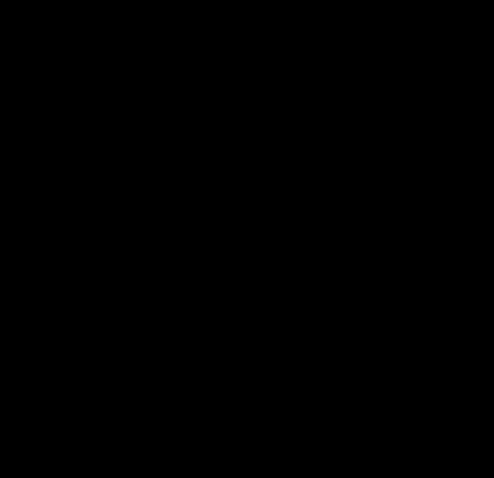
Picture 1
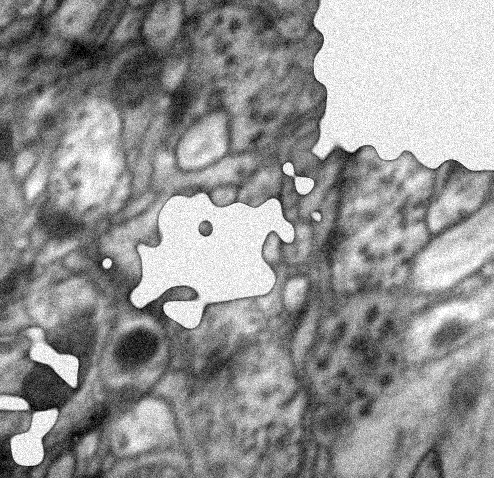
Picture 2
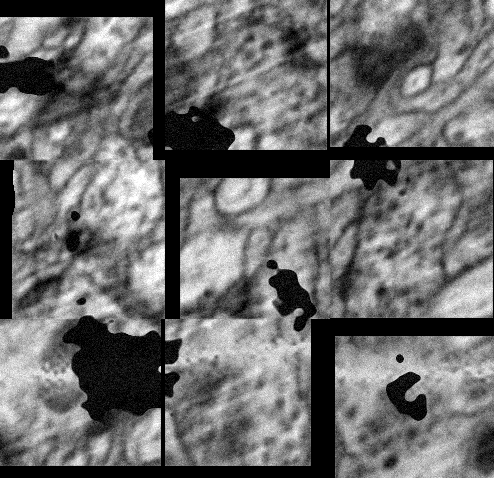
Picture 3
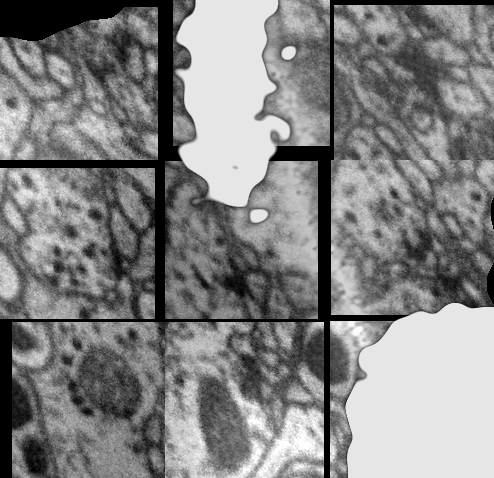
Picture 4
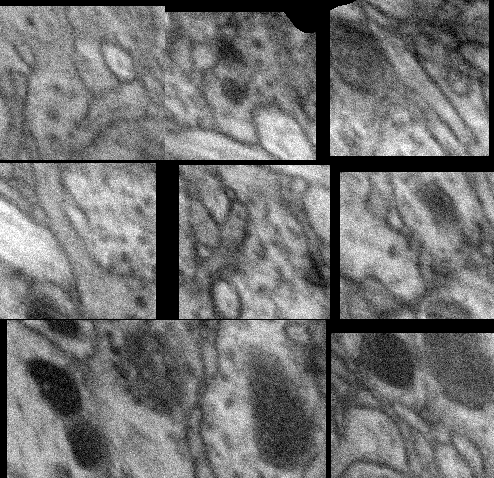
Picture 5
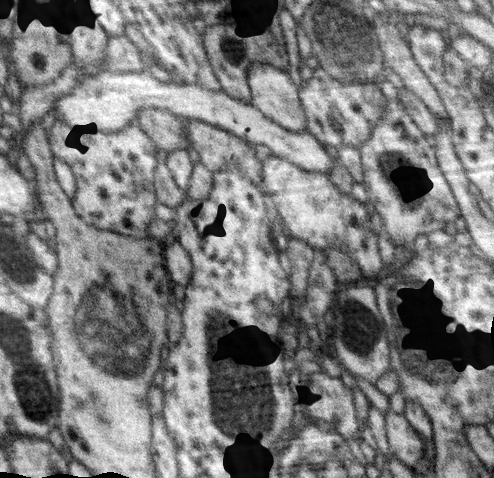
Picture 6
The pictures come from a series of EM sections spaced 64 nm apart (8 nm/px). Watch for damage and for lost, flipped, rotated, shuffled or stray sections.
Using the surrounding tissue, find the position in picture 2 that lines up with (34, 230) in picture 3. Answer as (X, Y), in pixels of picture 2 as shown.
(3, 219)

